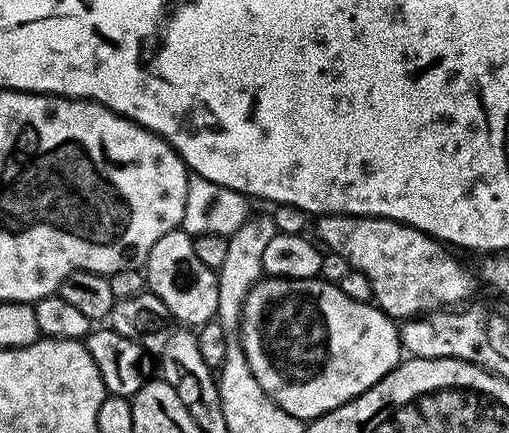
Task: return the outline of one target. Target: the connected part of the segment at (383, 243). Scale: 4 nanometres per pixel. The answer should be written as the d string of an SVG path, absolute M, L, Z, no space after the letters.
M321 215L315 223L315 238L328 251L346 257L354 271L364 274L366 281L370 281L375 306L393 321L456 309L473 298L477 276L473 272L472 276L439 239L433 239L409 223L369 215Z

